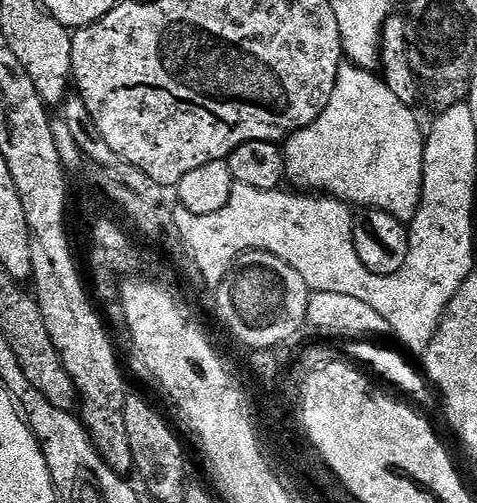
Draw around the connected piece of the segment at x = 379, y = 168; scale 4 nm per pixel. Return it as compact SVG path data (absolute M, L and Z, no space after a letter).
M344 64L325 112L286 139L286 181L300 191L326 192L352 207L372 206L410 223L421 200L425 137L415 112L393 96L378 73Z

